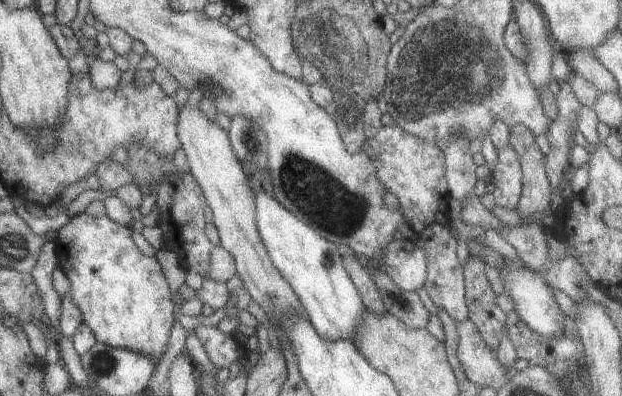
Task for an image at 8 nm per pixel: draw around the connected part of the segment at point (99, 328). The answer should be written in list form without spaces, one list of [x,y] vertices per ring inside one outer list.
[[[84,211],[74,215],[56,235],[54,245],[56,245],[56,259],[58,259],[58,269],[66,275],[70,283],[70,299],[76,303],[76,307],[82,313],[82,323],[92,331],[96,337],[96,343],[104,343],[116,349],[130,349],[138,351],[144,355],[150,355],[152,359],[160,359],[166,343],[170,329],[174,325],[174,295],[168,289],[166,277],[162,273],[162,267],[156,257],[146,257],[142,255],[132,239],[130,239],[132,229],[124,227],[116,221],[110,221],[106,215],[104,217],[90,217]]]

